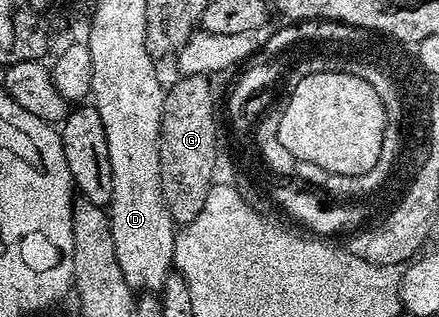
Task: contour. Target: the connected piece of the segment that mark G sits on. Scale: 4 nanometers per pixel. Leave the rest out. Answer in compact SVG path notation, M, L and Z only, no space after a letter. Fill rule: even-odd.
M182 76L174 85L169 85L164 102L165 147L160 147L162 189L168 210L178 226L191 224L196 214L204 210L204 198L208 198L208 190L214 185L210 178L210 169L214 163L214 148L220 143L220 136L218 120L214 117L214 88L210 83L205 76Z

